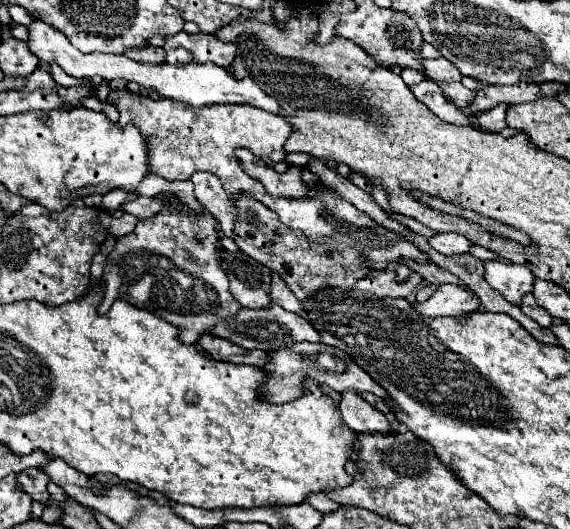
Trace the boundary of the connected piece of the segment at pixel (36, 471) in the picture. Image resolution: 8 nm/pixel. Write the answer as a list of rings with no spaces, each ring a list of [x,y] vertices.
[[[28,468],[24,472],[18,474],[18,484],[30,492],[30,496],[42,504],[46,504],[48,500],[48,492],[46,492],[46,486],[50,482],[50,476],[44,474],[40,468]]]

